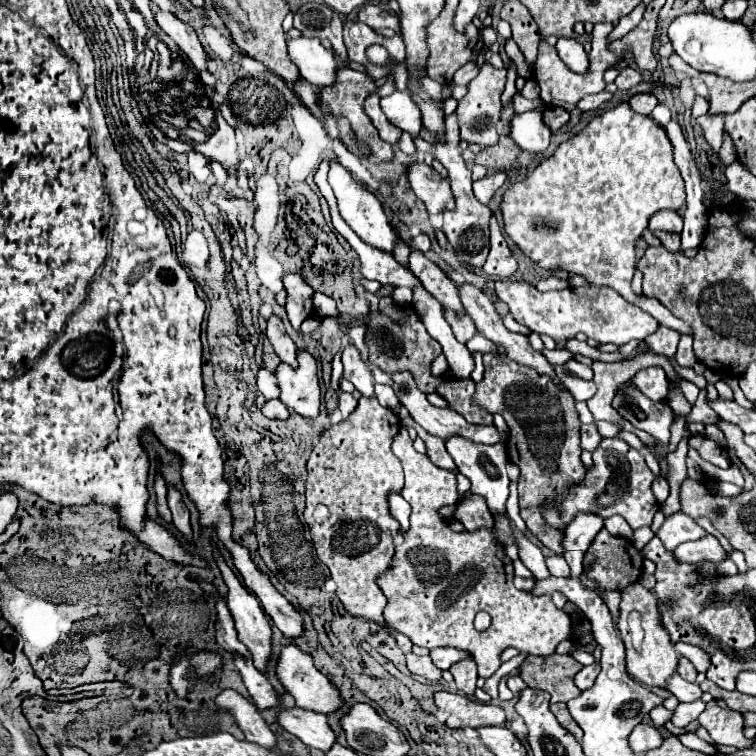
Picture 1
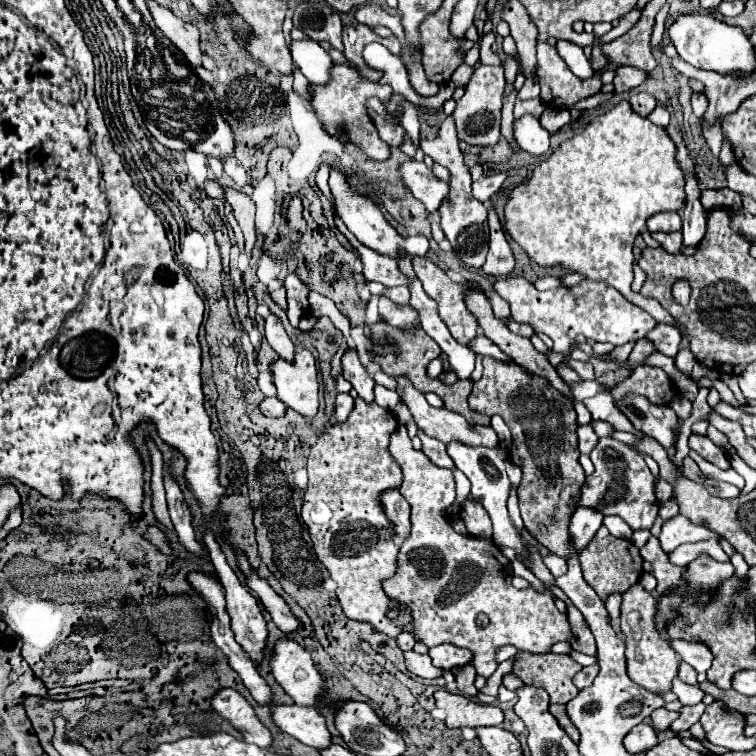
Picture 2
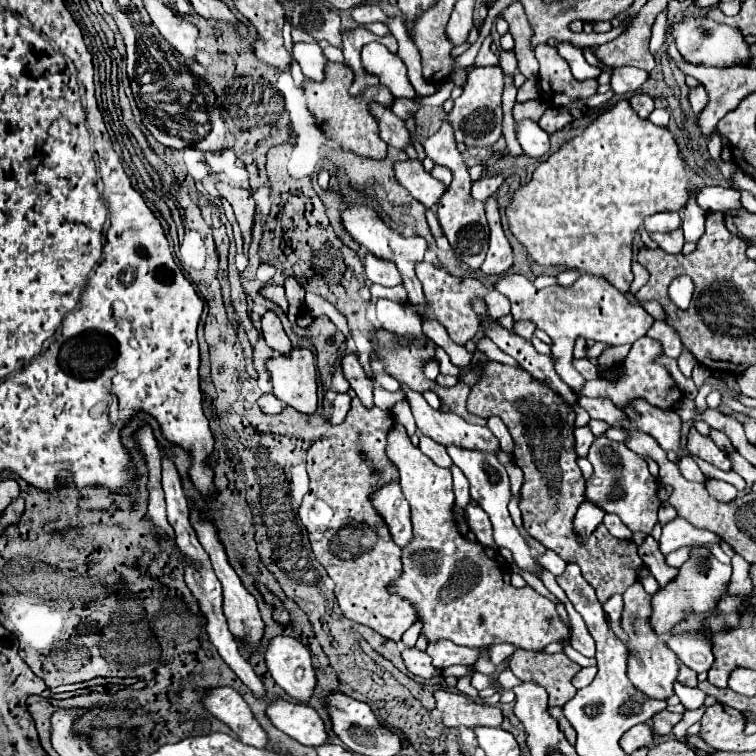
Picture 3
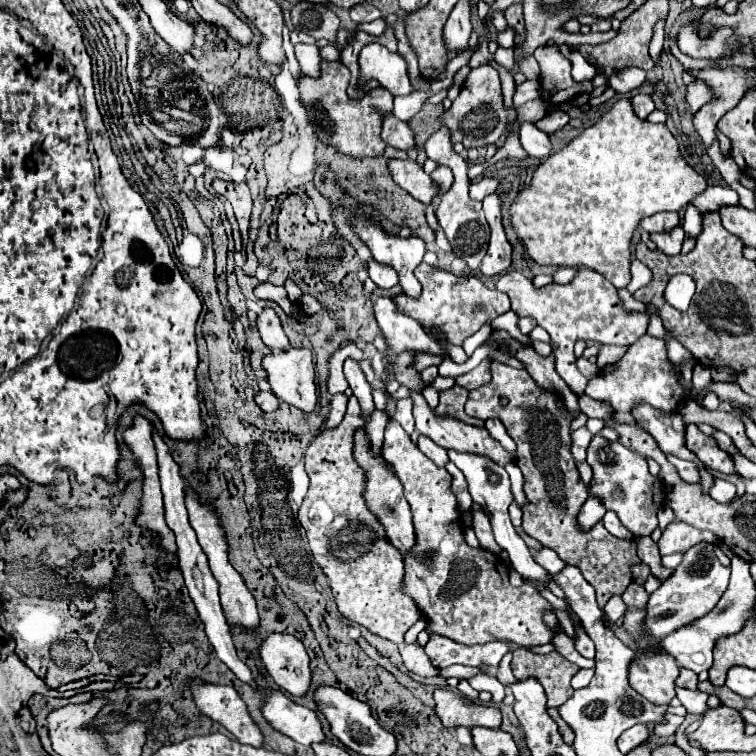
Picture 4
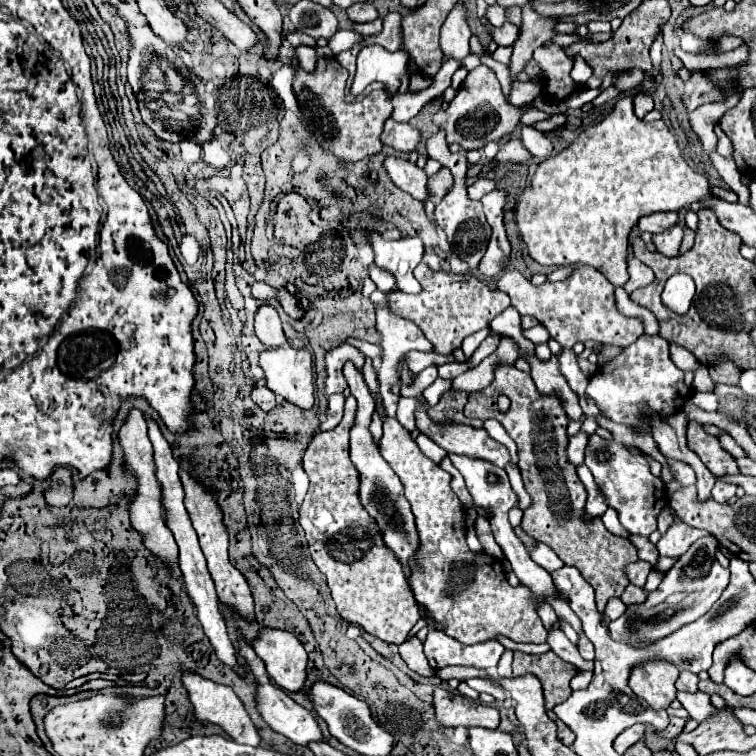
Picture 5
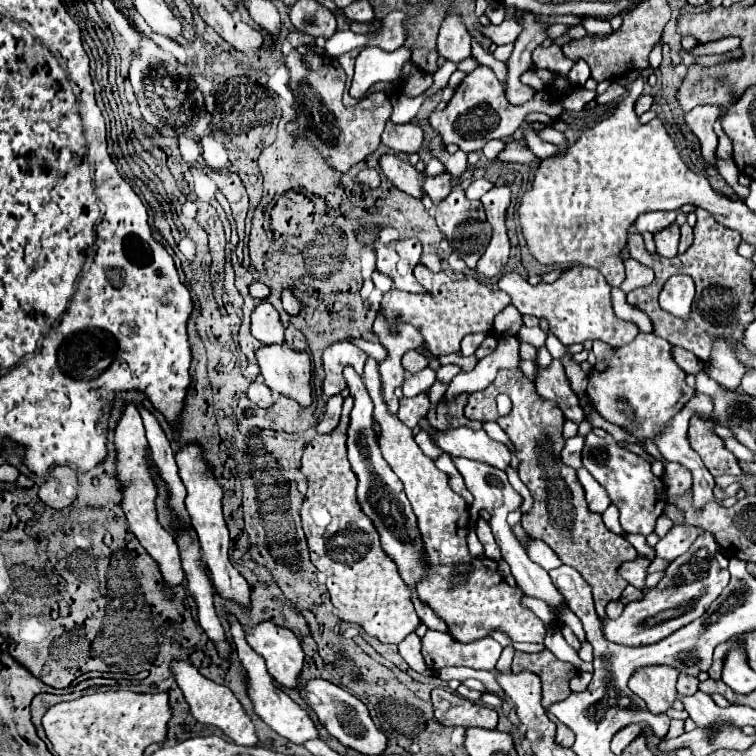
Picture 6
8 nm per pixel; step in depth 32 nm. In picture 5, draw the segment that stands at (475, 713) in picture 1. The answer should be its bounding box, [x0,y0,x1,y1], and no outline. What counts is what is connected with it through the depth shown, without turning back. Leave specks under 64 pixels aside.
[434,688,500,728]

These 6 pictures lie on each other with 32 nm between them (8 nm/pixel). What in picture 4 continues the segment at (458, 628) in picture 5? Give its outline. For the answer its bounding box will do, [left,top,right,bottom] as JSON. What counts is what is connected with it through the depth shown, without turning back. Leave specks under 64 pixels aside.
[384,420,564,648]

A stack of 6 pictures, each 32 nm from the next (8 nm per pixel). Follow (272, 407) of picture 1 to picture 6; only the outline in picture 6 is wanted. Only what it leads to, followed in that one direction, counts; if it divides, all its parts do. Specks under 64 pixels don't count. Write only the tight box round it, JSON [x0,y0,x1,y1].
[248,382,274,408]

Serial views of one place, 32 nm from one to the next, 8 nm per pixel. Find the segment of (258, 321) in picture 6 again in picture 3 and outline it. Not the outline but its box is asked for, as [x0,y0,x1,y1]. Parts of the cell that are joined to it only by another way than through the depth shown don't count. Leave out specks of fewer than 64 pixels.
[262,310,294,356]

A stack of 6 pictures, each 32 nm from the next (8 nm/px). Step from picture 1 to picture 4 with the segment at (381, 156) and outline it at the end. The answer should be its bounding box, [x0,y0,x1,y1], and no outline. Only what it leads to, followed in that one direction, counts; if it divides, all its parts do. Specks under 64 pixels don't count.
[298,62,392,158]

